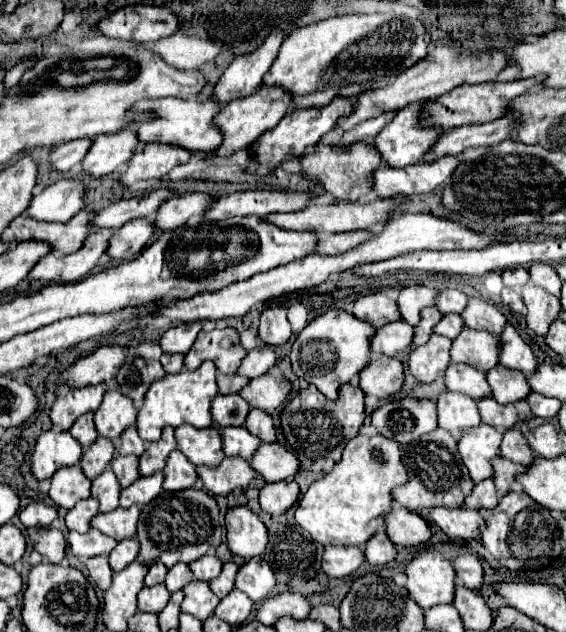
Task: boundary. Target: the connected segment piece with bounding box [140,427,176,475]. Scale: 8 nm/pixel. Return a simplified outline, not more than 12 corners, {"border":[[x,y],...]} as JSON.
{"border":[[164,427],[162,439],[148,443],[140,455],[140,475],[164,469],[164,459],[176,449],[172,427]]}

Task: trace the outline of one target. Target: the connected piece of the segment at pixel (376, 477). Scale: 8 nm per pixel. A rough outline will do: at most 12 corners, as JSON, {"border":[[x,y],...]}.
{"border":[[358,435],[296,509],[320,545],[362,547],[408,481],[400,445]]}

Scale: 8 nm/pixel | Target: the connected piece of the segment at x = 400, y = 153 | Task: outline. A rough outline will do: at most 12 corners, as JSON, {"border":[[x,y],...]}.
{"border":[[400,109],[370,143],[386,167],[418,163],[442,133]]}

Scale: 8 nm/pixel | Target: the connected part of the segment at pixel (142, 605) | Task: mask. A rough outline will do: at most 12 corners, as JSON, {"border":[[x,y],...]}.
{"border":[[164,585],[144,587],[138,609],[160,613],[170,599]]}

